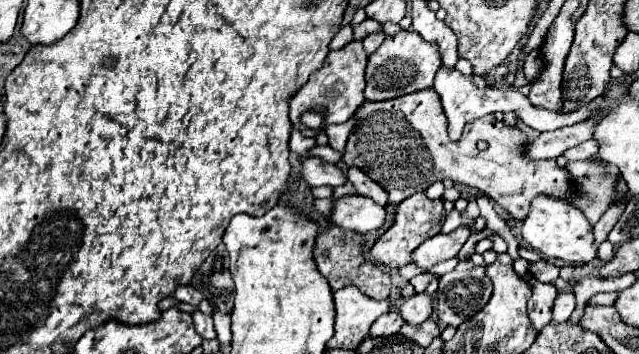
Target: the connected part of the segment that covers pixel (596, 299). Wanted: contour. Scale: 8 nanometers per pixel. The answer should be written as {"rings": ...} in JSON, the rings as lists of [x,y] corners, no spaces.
{"rings":[[[597,293],[589,301],[588,305],[602,305],[609,306],[614,305],[615,300],[618,297],[618,293]]]}

